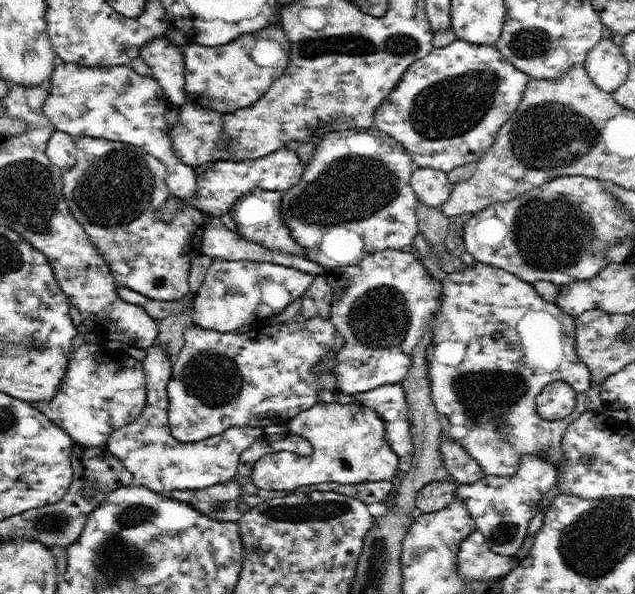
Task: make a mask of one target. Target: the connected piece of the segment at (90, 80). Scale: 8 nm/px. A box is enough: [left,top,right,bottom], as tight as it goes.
[41,61,197,201]

